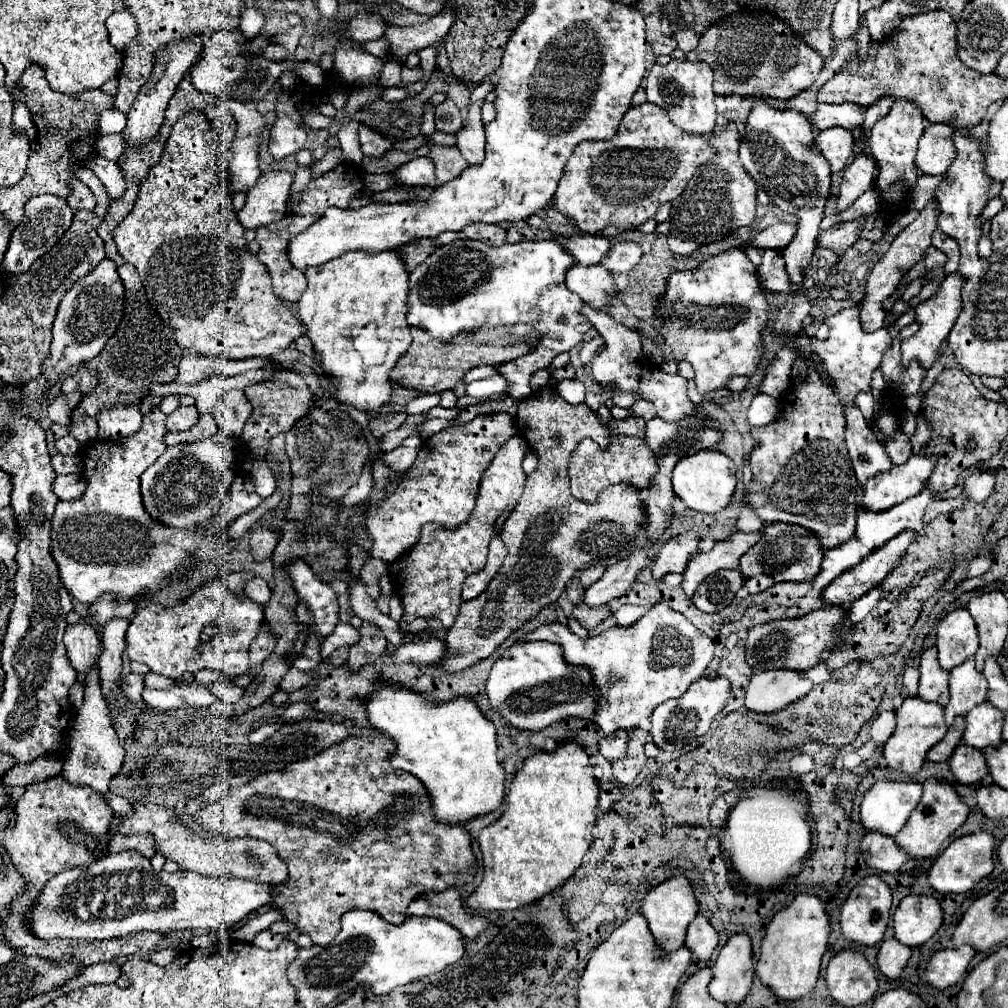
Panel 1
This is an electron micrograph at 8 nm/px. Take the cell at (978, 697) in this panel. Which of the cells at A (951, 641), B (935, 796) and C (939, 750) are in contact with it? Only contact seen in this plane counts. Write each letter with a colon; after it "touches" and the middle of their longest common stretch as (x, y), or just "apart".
A: touches (960, 664)
B: apart
C: touches (955, 719)

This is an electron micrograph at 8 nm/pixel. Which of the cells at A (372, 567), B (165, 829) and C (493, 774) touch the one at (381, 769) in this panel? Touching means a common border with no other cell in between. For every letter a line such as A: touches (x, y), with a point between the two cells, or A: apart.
A: apart
B: touches (270, 845)
C: touches (416, 777)

